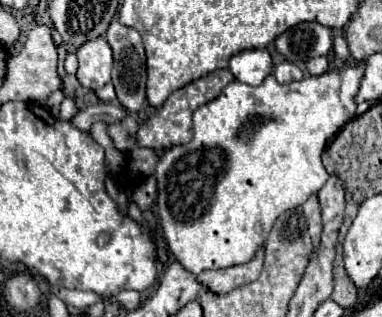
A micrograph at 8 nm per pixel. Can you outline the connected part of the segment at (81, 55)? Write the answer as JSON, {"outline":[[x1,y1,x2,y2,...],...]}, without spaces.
{"outline":[[104,37,86,41,78,49,78,81,88,89,104,87,110,81,112,49]]}

